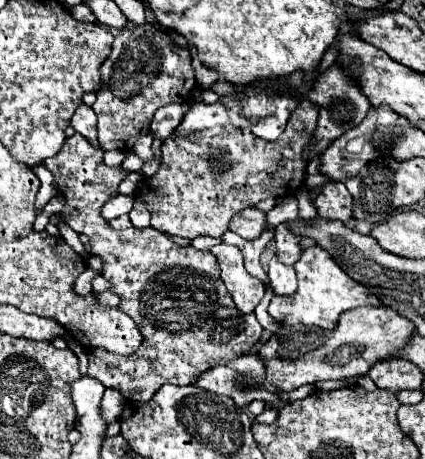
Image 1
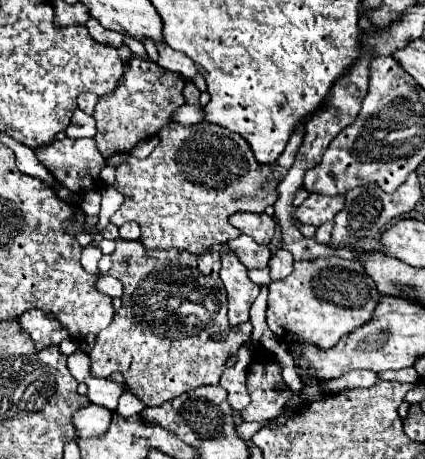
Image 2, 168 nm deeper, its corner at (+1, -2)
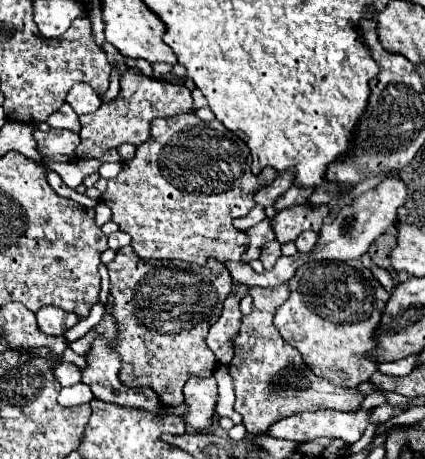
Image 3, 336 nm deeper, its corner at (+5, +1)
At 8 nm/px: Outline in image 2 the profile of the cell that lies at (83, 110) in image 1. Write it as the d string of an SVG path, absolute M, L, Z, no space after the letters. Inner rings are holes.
M75 109L73 119L69 123L69 127L65 129L67 137L73 139L81 139L81 137L93 137L95 135L95 119L87 113L83 113L81 109Z

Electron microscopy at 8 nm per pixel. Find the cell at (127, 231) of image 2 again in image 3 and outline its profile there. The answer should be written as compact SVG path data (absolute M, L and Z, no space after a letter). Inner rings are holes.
M117 230L117 232L113 232L113 234L109 236L109 248L111 248L111 250L119 250L119 248L127 246L129 242L131 242L131 236L129 236L127 232L121 232L121 230Z

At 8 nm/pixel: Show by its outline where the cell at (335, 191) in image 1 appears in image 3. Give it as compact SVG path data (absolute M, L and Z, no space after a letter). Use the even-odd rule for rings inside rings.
M301 204L297 208L285 208L275 214L273 218L273 230L281 244L295 240L303 230L315 230L319 232L323 218L329 214L329 206L321 204L321 208L309 208L307 204Z

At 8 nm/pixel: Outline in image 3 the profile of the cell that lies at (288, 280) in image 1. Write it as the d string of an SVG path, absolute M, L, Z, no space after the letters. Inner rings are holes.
M273 240L273 242L267 242L263 246L263 252L261 252L261 258L259 260L263 262L265 270L269 270L279 260L279 256L281 256L281 244L277 240Z

